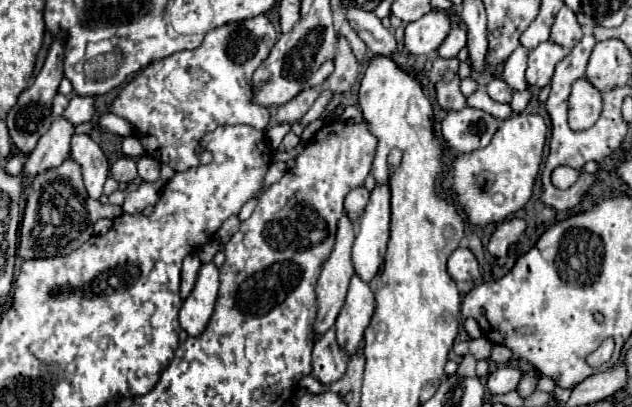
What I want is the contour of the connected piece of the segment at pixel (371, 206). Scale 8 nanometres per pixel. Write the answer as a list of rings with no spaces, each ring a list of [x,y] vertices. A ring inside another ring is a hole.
[[[375,186],[357,226],[359,228],[353,242],[353,266],[363,282],[371,282],[385,258],[385,248],[389,240],[387,186]]]

